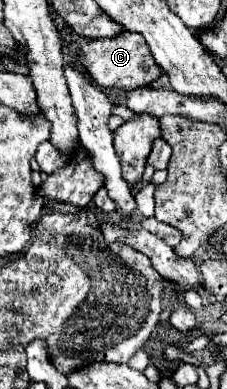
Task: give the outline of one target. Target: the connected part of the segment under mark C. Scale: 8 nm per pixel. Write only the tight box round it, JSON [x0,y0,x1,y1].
[81,31,163,91]

